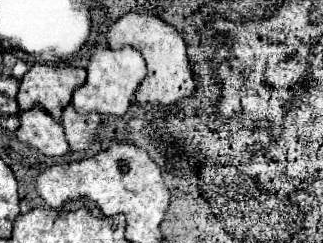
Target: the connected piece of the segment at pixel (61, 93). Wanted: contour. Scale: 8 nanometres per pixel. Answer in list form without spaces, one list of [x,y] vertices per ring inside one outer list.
[[[36,63],[20,79],[18,105],[20,109],[30,109],[34,103],[42,105],[56,121],[60,121],[62,109],[70,103],[72,91],[86,81],[86,69],[62,65],[52,67]]]

